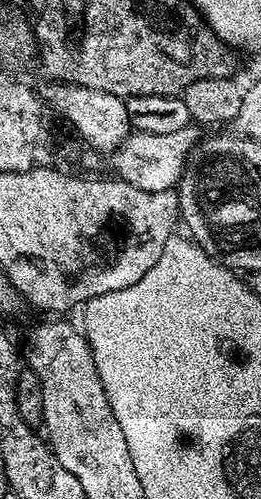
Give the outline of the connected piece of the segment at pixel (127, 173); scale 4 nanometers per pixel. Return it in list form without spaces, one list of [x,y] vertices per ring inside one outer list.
[[[195,125],[182,127],[173,133],[135,131],[128,135],[127,140],[110,156],[111,167],[115,170],[112,172],[137,189],[146,191],[172,190],[179,182],[183,166],[190,158],[190,151],[199,143],[200,138],[200,128]]]

